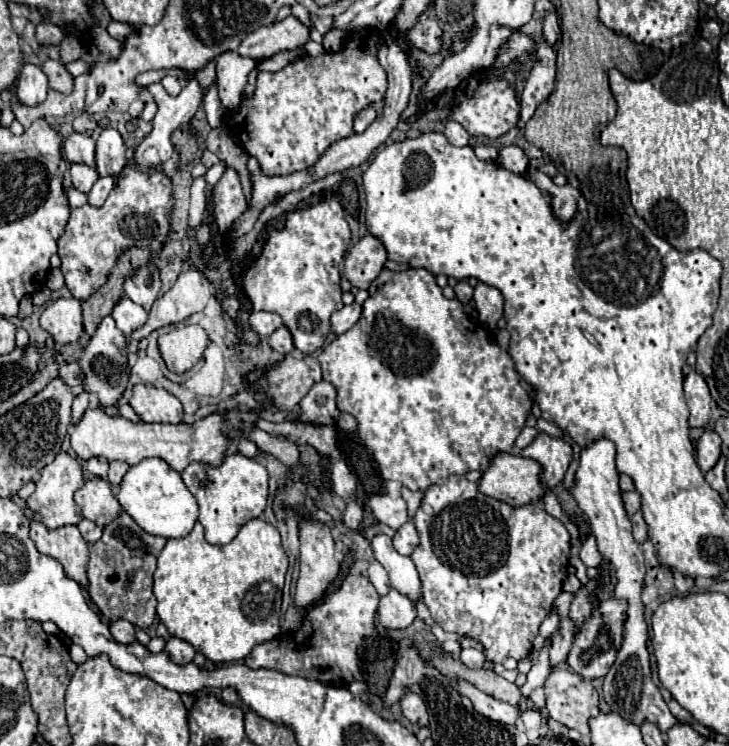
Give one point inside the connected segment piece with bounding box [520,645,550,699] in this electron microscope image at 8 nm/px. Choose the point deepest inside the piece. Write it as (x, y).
(537, 676)

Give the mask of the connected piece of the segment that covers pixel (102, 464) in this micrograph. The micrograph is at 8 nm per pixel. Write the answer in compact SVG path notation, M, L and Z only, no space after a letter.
M92 457L86 461L86 469L96 475L96 477L102 477L106 479L106 471L108 471L108 461L104 457Z

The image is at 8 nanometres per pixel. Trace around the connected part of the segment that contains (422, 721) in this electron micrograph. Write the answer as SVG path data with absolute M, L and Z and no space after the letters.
M408 691L402 695L400 699L400 705L402 705L402 713L408 721L412 723L418 723L420 727L426 727L428 725L428 713L426 713L426 703L420 695Z

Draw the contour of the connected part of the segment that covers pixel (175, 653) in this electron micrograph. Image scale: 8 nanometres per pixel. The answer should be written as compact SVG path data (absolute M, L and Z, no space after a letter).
M170 637L170 639L166 641L166 653L168 653L170 659L172 659L174 663L178 663L178 665L190 663L190 661L194 659L194 655L196 655L196 651L194 651L194 647L192 647L190 643L186 643L186 641L182 641L182 639L176 639L176 637Z

